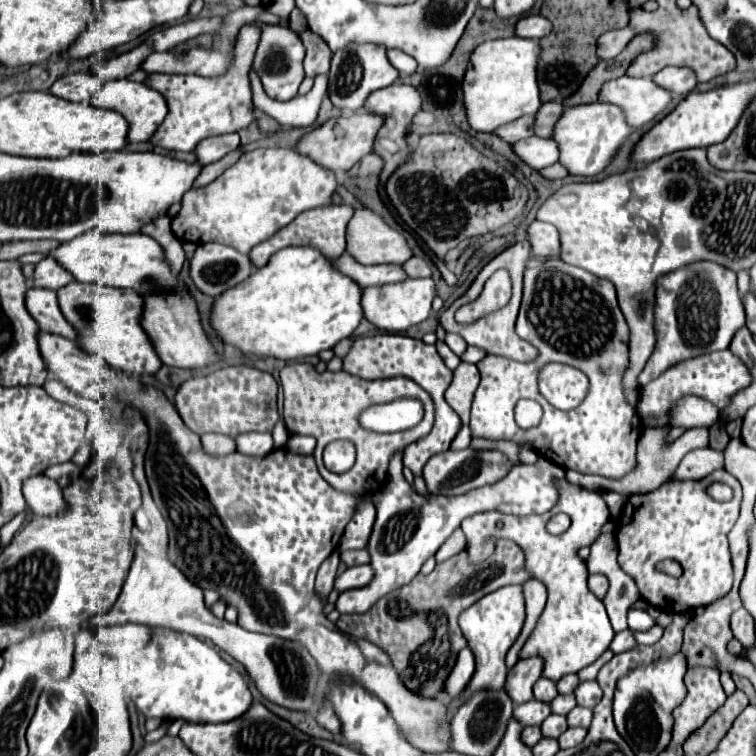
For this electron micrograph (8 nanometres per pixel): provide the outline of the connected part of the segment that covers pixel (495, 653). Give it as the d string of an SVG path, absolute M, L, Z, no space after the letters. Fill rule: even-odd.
M520 586L498 588L496 592L490 592L488 596L480 598L478 602L474 602L470 608L466 608L460 614L460 628L474 654L476 670L474 670L474 676L468 682L464 694L448 702L448 718L452 718L456 708L460 708L460 704L464 700L468 700L468 696L472 696L472 692L480 692L480 688L502 688L504 686L504 680L506 680L504 656L506 656L508 648L514 644L516 636L520 634L522 624L524 624L524 598L522 598Z

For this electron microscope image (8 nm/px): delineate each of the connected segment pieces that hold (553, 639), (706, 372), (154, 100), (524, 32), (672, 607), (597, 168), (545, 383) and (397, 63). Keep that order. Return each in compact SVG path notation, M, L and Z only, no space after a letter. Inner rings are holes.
M564 482L560 484L560 500L552 508L552 512L532 516L502 516L502 518L500 512L478 512L476 516L470 516L462 524L462 530L466 532L468 538L468 552L478 554L484 552L486 548L494 548L498 540L514 540L520 544L524 552L526 558L524 568L528 568L532 578L540 580L546 586L548 602L532 634L524 642L520 658L532 656L542 658L544 660L542 676L548 680L558 682L562 676L576 674L594 660L598 660L616 634L610 626L602 600L598 600L592 592L588 592L586 562L578 556L578 550L582 546L592 546L596 542L596 538L602 532L602 526L608 520L610 520L608 506L604 504L604 498L598 492ZM558 512L566 512L572 518L572 526L564 534L552 536L546 530L546 524ZM498 522L504 522L504 528L498 528L496 526Z
M730 350L696 356L692 360L686 360L686 362L680 362L680 364L668 368L668 372L664 372L664 376L658 376L650 384L646 384L640 394L638 414L652 416L652 418L656 418L654 422L658 426L666 426L666 424L670 424L670 416L672 416L672 408L674 408L676 400L682 398L684 394L702 396L702 398L710 400L712 404L716 404L718 408L724 408L728 404L730 396L734 396L740 388L748 386L748 382L750 382L748 368L744 364L740 364L740 360L736 360L736 356L732 356Z
M126 78L106 82L104 88L92 98L92 104L98 106L98 108L116 110L128 120L128 142L146 142L146 140L150 140L152 132L156 132L156 128L162 124L162 120L168 112L166 100L162 98L160 92L148 88L142 82L132 82L132 80L126 80Z
M524 16L516 22L516 36L524 36L524 38L534 38L540 40L542 36L546 36L552 30L552 24L544 18L544 16Z
M724 468L712 472L704 480L670 480L648 494L628 496L616 530L618 564L636 580L646 602L664 612L680 614L692 608L706 606L712 600L722 598L732 588L728 532L740 516L740 502L741 484ZM716 480L732 486L734 498L730 502L716 502L704 492L706 484ZM660 526L670 530L666 532ZM664 558L678 560L684 574L680 578L660 574L654 564Z
M596 102L584 106L572 106L564 110L564 116L556 122L552 138L560 144L560 164L566 166L572 176L594 176L606 168L620 144L630 136L632 128L626 124L618 106Z
M546 364L538 376L540 394L560 410L578 406L588 394L588 378L566 364Z
M388 50L388 60L402 76L410 76L418 68L416 60L412 60L412 56L408 56L406 52L400 52L400 50Z

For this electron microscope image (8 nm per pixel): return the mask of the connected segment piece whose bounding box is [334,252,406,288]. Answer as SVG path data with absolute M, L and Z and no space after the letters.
M348 252L336 258L334 264L338 272L344 272L348 278L356 280L356 284L360 284L362 288L406 280L406 272L402 270L402 266L362 266Z

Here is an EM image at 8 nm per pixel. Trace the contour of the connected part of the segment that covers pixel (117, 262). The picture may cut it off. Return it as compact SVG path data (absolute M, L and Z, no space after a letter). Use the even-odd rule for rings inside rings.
M92 228L92 232L84 232L72 238L70 242L62 242L46 256L56 258L56 262L64 266L78 282L96 282L114 288L132 288L138 294L156 292L156 290L162 292L174 288L178 282L178 278L170 272L170 266L164 260L160 244L154 238L144 236L140 232L102 234L98 228Z

